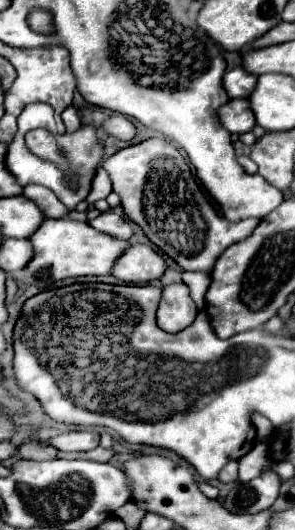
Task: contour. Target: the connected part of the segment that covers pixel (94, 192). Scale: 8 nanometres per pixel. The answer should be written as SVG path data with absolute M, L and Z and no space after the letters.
M99 168L95 178L93 178L93 188L91 188L91 194L89 194L87 202L95 204L97 200L107 198L109 192L111 192L111 178L109 178L109 174L103 168Z

